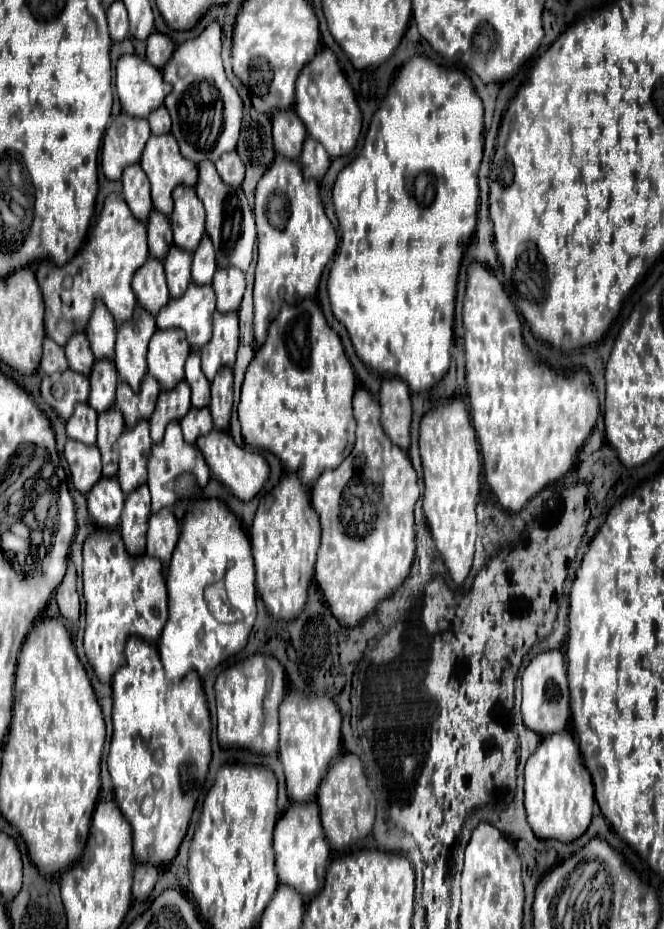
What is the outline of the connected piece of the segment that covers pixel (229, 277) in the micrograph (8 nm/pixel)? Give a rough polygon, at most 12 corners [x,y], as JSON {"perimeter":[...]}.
{"perimeter":[[217,269],[217,311],[237,311],[243,299],[241,269]]}

